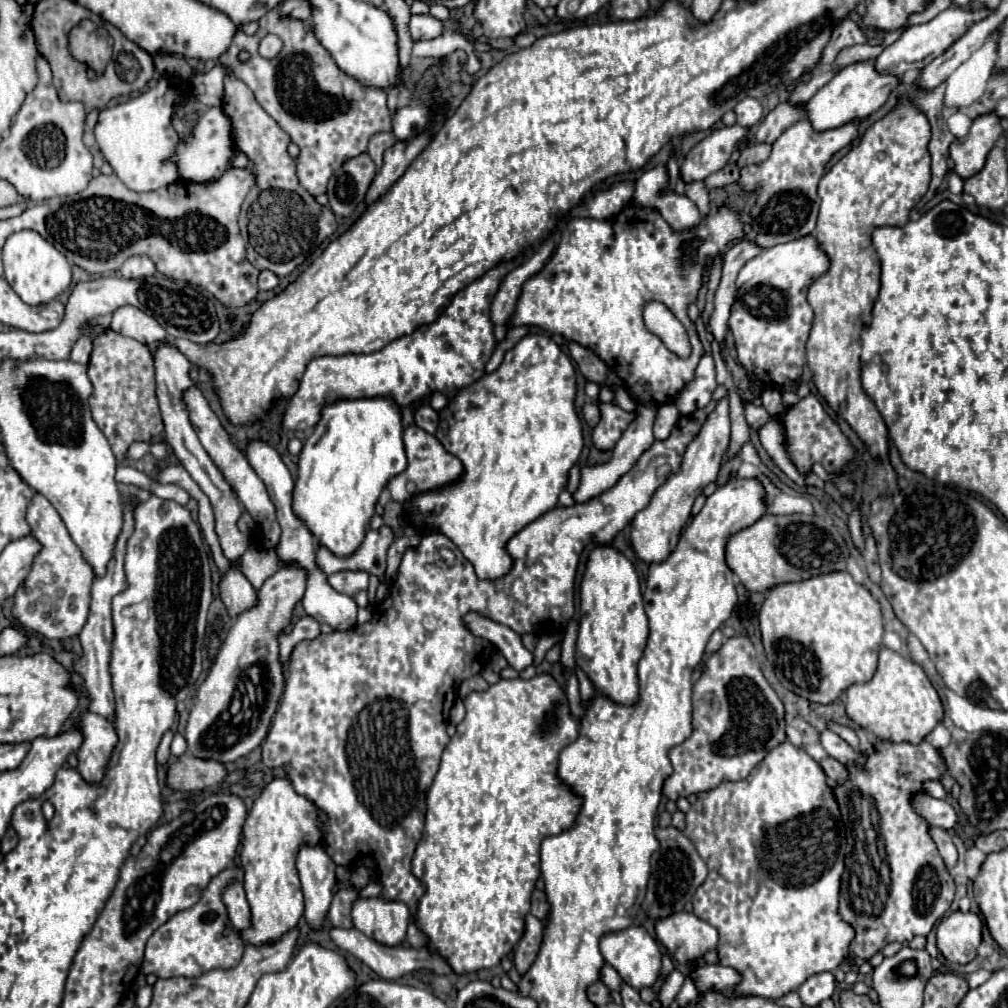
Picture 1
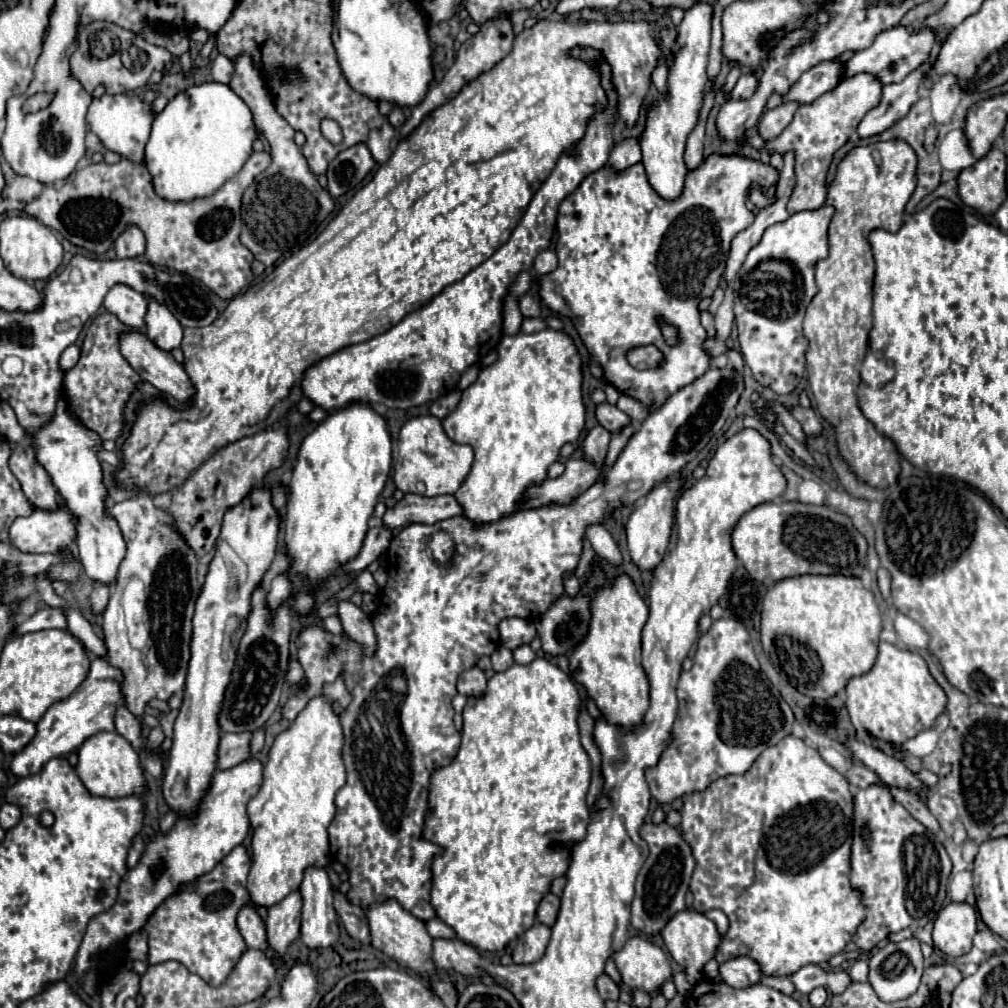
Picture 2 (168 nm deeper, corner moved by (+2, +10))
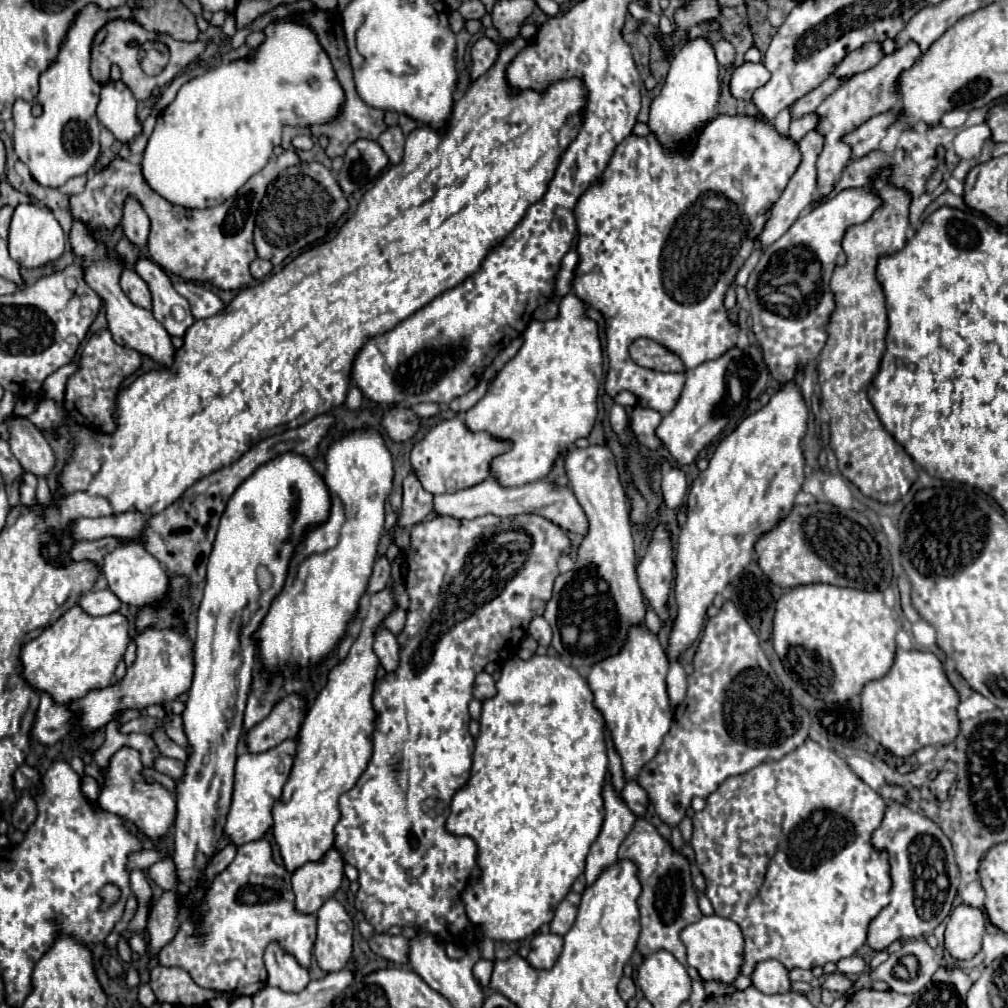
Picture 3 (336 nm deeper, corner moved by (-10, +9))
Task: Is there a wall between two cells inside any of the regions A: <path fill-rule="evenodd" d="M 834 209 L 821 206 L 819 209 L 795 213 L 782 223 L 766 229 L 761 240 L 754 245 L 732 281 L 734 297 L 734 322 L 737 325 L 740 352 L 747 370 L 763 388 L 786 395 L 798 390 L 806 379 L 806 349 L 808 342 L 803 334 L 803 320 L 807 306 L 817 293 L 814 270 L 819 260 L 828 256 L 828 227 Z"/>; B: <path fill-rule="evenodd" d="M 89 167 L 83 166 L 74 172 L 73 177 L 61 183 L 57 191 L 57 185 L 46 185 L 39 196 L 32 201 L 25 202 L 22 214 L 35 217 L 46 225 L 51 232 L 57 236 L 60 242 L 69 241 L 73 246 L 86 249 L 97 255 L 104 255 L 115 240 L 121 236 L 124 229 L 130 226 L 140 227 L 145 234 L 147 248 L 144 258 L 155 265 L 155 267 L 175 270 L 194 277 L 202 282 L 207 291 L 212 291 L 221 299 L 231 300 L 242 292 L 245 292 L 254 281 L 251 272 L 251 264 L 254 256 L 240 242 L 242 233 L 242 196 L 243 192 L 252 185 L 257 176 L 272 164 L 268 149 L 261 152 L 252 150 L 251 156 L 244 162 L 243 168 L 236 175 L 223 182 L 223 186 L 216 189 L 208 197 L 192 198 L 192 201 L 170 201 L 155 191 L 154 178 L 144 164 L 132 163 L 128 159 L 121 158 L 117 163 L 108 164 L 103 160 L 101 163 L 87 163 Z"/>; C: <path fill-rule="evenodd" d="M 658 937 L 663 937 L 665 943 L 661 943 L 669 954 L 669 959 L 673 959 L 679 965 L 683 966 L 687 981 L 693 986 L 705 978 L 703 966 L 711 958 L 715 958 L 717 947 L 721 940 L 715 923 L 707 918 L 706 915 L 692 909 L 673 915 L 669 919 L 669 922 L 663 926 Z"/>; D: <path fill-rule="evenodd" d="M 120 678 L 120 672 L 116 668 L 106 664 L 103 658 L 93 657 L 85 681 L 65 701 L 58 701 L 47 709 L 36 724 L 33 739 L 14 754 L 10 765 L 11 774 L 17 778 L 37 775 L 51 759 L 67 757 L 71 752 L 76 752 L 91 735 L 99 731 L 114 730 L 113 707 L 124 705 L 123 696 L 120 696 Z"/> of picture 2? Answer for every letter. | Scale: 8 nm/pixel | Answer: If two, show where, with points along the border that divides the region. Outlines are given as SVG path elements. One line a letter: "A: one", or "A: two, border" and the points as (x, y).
A: one
B: one
C: one
D: one

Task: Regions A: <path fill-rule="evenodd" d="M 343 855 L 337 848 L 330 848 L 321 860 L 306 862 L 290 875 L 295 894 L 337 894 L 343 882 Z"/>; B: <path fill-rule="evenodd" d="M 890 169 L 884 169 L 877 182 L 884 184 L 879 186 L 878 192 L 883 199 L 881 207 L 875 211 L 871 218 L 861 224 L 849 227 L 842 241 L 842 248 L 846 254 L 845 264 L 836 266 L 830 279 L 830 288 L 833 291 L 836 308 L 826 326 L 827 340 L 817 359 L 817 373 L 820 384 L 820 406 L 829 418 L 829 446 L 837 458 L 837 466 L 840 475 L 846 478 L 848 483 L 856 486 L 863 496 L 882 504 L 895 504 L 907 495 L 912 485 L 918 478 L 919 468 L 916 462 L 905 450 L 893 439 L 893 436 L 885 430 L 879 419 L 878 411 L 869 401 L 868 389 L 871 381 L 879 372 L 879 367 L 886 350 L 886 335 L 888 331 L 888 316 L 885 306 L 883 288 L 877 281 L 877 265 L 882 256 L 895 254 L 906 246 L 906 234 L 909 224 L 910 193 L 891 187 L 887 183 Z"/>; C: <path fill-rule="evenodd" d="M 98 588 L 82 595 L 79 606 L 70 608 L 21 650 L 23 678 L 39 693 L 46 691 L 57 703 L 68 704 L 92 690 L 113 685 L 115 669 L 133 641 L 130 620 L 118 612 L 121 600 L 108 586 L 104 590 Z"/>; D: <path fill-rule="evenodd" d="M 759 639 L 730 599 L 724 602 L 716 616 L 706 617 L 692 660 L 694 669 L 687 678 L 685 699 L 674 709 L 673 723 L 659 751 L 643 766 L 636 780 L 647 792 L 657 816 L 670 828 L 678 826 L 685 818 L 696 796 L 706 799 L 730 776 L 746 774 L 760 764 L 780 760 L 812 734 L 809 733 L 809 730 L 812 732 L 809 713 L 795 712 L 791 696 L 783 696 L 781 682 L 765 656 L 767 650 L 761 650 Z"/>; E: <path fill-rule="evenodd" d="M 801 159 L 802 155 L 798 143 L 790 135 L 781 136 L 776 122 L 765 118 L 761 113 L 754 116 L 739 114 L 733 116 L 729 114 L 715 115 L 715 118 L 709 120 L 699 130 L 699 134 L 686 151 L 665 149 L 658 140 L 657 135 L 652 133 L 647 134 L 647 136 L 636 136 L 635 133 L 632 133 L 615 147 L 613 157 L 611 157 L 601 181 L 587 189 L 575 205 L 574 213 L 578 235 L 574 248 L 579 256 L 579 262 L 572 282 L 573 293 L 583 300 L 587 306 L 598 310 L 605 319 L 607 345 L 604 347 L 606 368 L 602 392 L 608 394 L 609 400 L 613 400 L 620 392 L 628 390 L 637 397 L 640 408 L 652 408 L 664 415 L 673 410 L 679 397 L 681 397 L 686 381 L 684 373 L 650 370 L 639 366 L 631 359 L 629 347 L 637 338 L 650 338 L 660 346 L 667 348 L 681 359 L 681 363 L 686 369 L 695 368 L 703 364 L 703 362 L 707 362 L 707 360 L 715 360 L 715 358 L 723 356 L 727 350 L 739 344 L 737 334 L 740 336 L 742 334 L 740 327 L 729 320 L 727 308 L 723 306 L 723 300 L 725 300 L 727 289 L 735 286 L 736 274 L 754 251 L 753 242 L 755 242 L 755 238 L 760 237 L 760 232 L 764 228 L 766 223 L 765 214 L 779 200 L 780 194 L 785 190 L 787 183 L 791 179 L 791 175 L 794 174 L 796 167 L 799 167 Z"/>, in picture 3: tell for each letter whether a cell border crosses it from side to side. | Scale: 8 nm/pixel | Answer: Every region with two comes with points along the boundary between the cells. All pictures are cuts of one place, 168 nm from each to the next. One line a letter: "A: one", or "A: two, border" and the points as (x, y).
A: one
B: one
C: two, border (79, 606), (91, 615), (104, 615), (115, 610), (117, 611)
D: one
E: one

